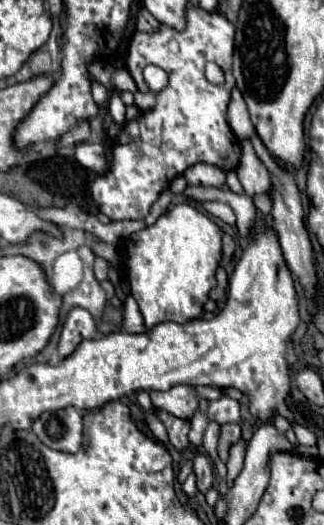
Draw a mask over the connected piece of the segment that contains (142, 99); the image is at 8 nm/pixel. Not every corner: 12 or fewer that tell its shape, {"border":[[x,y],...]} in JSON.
{"border":[[135,93],[135,105],[141,111],[155,107],[153,93]]}

